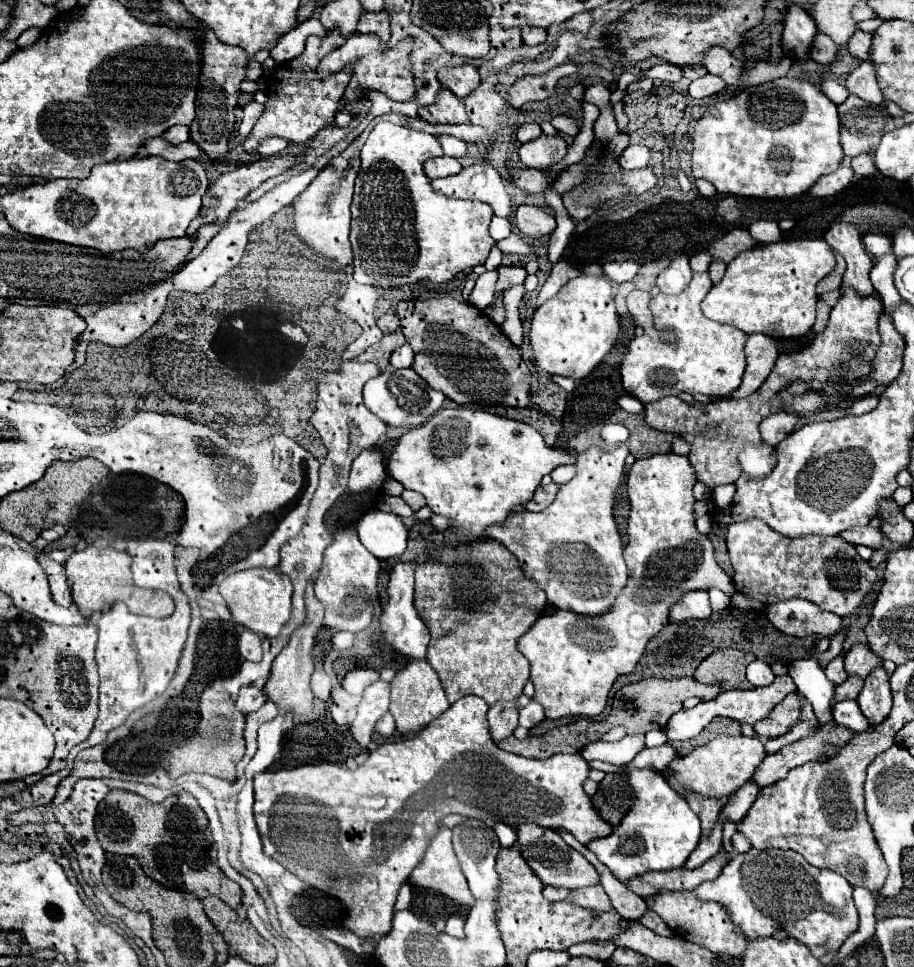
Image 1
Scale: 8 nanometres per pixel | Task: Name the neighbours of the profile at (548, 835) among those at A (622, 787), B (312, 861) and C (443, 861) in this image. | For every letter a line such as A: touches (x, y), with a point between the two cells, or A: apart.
A: apart
B: touches (536, 824)
C: apart

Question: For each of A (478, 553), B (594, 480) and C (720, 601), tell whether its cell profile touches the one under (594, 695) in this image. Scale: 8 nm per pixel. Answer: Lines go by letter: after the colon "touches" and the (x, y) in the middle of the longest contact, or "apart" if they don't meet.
A: touches (518, 647)
B: touches (616, 597)
C: touches (720, 590)

